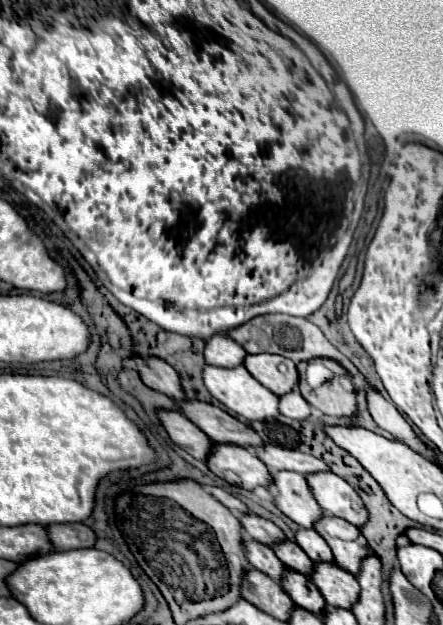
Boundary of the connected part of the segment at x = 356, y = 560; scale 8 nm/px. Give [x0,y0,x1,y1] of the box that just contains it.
[315,514,373,574]

